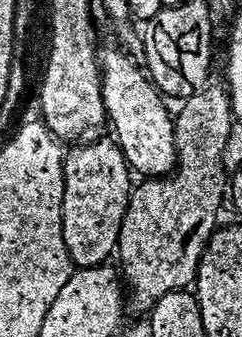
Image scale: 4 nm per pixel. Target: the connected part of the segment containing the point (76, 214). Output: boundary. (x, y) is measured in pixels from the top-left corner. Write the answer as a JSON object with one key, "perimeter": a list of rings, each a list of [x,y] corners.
{"perimeter":[[[108,138],[73,145],[64,155],[62,236],[66,240],[66,252],[76,268],[103,266],[118,250],[122,220],[128,207],[130,167],[119,145]]]}

